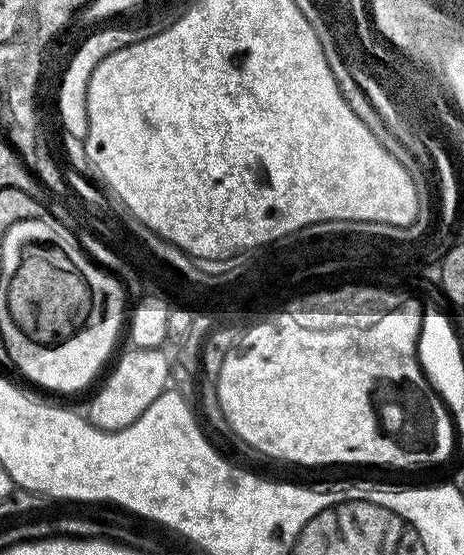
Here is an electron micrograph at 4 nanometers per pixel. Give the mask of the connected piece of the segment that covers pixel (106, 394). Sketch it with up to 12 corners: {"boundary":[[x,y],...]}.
{"boundary":[[129,348],[86,416],[130,427],[170,385],[160,349]]}

